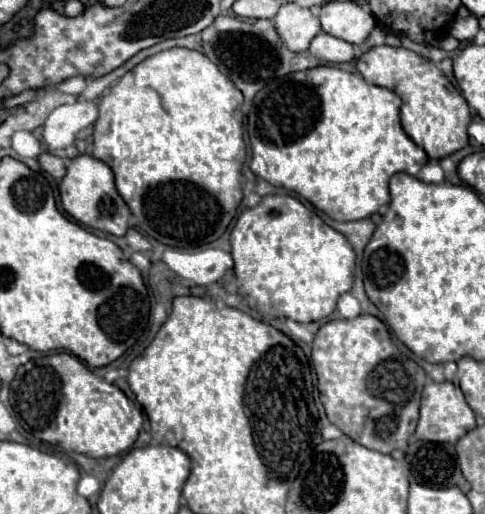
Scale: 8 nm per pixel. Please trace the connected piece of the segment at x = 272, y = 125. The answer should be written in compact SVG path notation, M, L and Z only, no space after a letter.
M317 66L317 68L311 68L311 70L303 70L303 72L293 72L285 78L279 78L279 80L273 80L269 82L253 100L253 108L249 112L249 124L247 124L247 134L249 134L249 142L251 142L251 150L253 150L253 160L251 160L251 170L261 176L263 180L267 180L269 184L273 186L279 186L279 188L285 188L285 190L291 190L295 194L299 194L301 198L309 200L317 210L325 212L329 218L337 220L337 222L351 222L351 220L363 220L363 218L369 218L371 214L375 214L381 206L389 204L389 178L397 172L405 172L405 174L411 174L415 176L427 162L429 162L429 156L425 154L423 148L419 148L401 128L401 122L399 122L399 108L401 108L401 98L383 88L383 86L373 86L373 84L367 84L363 80L361 74L351 74L351 72L345 72L345 70L339 70L337 66Z

